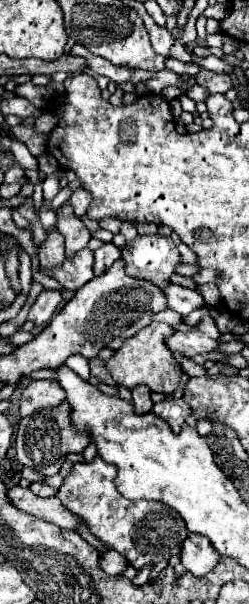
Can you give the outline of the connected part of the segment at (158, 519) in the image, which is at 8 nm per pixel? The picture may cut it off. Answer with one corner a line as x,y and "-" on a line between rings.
95,457
91,463
75,463
59,487
57,499
75,515
79,515
89,525
91,533
109,549
123,553
135,569
179,555
181,545
189,535
181,515
159,501
125,499
113,483
115,475
117,467
105,463
101,457

